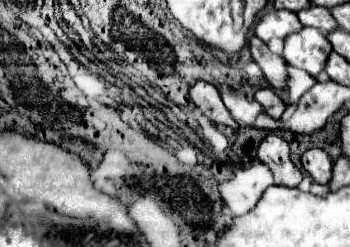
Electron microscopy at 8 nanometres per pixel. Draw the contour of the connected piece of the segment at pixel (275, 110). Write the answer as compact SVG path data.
M261 89L255 93L255 99L261 103L263 113L271 115L273 119L279 119L285 111L285 103L277 97L277 93L273 89Z

